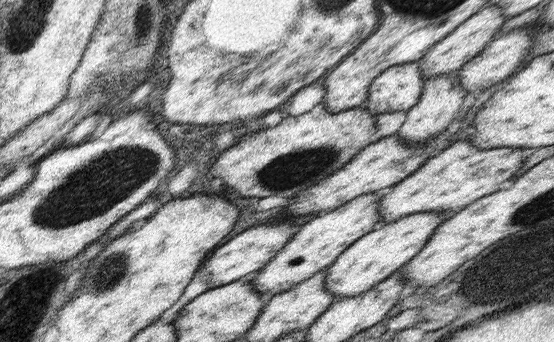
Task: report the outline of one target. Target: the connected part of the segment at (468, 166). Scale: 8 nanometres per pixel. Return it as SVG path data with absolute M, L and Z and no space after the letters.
M459 140L443 149L443 152L429 158L411 177L407 177L393 187L393 191L385 194L379 200L381 224L385 224L415 213L445 213L448 218L475 202L478 198L497 192L511 182L519 167L525 164L528 158L523 156L523 148L495 148L495 150L477 150L471 142Z

